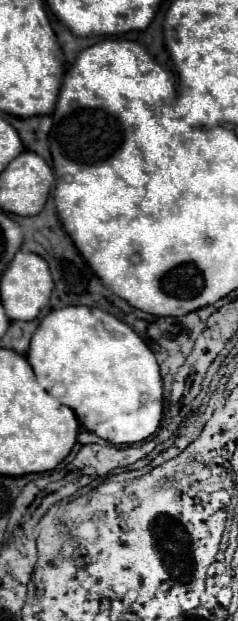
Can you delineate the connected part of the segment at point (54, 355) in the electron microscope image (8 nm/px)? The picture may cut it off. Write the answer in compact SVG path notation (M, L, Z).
M66 306L52 310L34 332L26 358L38 382L48 384L46 390L52 388L52 384L64 386L60 402L76 414L78 422L88 432L94 432L112 444L136 444L150 438L158 430L164 406L162 378L156 356L128 324L120 322L112 314L90 306Z

